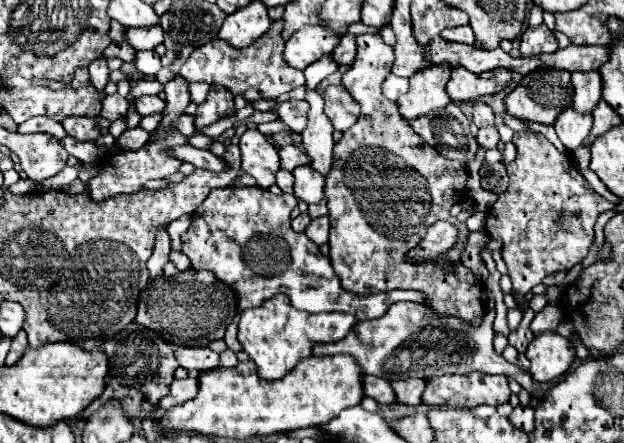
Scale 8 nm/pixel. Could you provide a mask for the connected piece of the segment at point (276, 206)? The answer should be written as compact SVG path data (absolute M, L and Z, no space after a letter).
M224 187L212 189L208 197L200 207L192 213L192 223L188 231L182 235L182 253L188 255L194 269L208 269L212 271L220 281L224 281L228 287L236 291L240 297L240 311L248 307L256 307L262 301L284 293L292 299L296 309L308 311L308 313L322 313L322 311L342 311L354 315L358 321L366 319L378 319L382 317L392 303L398 301L412 301L412 303L424 303L424 293L418 291L390 291L390 293L376 293L376 295L356 295L342 289L338 275L332 269L332 263L328 257L324 257L318 251L318 245L312 243L304 233L296 233L290 225L290 211L296 207L294 195L272 195L272 193L260 193L256 187Z

